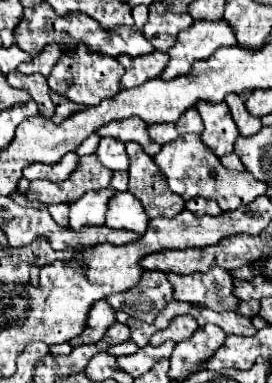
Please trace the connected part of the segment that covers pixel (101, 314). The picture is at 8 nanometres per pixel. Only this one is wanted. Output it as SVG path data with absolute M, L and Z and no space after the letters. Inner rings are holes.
M100 299L100 301L96 301L94 305L92 305L92 311L88 311L88 327L84 327L84 331L82 331L82 335L78 335L76 339L72 339L72 343L70 345L90 345L90 343L98 343L102 337L104 337L104 333L106 333L106 329L114 323L116 319L114 319L114 309L104 301L104 299Z

